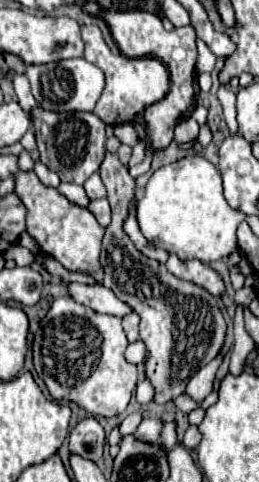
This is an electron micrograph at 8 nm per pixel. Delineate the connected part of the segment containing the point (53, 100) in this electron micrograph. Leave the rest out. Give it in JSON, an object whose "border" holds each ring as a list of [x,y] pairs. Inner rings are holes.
{"border":[[[65,59],[65,61],[45,63],[45,65],[29,65],[25,73],[31,83],[31,93],[35,101],[45,111],[55,111],[55,113],[93,111],[105,87],[103,71],[99,71],[99,67],[95,67],[93,63],[87,63],[85,59]]]}

